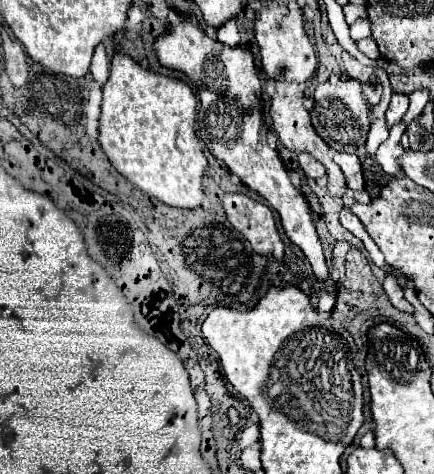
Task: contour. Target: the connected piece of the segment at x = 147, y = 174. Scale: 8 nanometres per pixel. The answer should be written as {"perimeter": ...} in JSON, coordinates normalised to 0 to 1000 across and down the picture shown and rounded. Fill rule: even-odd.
{"perimeter":[[[265,112],[256,129],[256,158],[237,179],[237,222],[228,247],[228,302],[247,323],[260,352],[288,369],[302,386],[311,386],[325,403],[366,424],[412,437],[412,441],[454,441],[468,424],[463,378],[477,357],[477,335],[459,306],[449,281],[449,247],[454,247],[454,205],[440,184],[403,162],[348,154],[325,141],[306,120],[288,112]]]}

